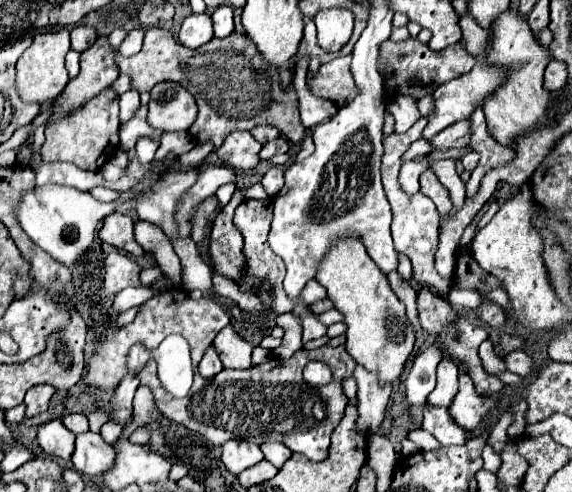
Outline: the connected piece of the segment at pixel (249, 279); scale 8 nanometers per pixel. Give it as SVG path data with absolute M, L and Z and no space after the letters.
M243 200L237 210L235 210L235 226L241 230L243 238L245 238L245 246L243 246L243 256L245 256L245 268L243 268L243 276L239 280L239 288L247 294L261 294L261 286L269 286L269 294L271 294L271 302L265 304L265 310L269 314L285 314L293 310L293 302L289 302L285 290L283 290L283 278L285 278L285 266L283 260L269 248L267 242L267 234L269 234L269 224L271 224L271 216L273 216L273 200Z

